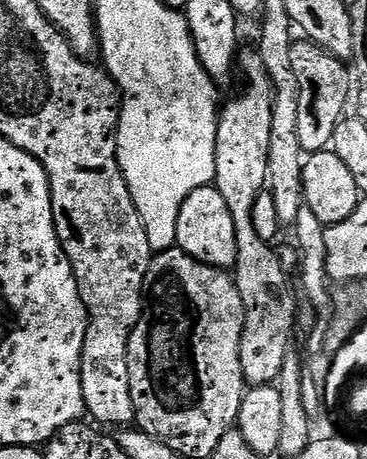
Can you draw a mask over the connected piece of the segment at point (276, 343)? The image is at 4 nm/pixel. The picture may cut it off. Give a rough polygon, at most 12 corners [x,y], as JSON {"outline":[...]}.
{"outline":[[254,48],[220,110],[216,176],[236,228],[240,368],[277,383],[300,306],[252,224],[270,177],[272,76]]}

